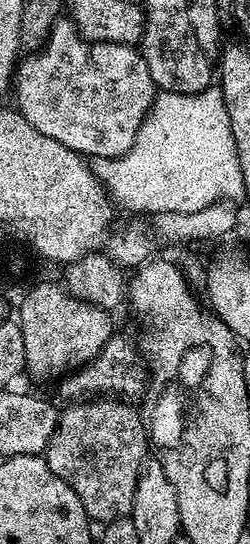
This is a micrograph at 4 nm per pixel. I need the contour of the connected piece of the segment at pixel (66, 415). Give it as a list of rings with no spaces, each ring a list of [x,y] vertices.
[[[104,396],[97,402],[97,406],[61,409],[57,432],[42,457],[58,480],[74,488],[89,519],[107,524],[131,515],[138,476],[150,454],[150,439],[145,419],[134,407],[119,402],[116,396]]]

